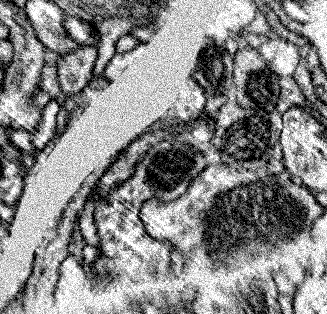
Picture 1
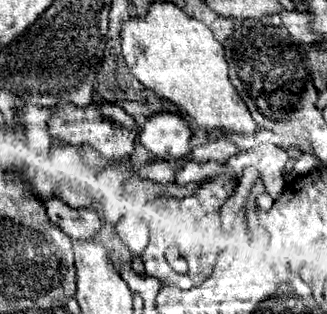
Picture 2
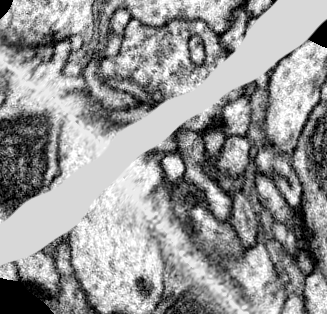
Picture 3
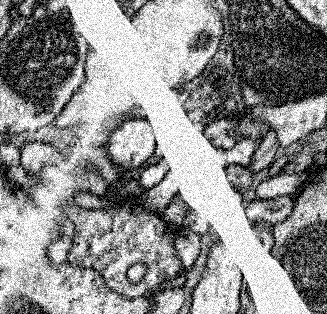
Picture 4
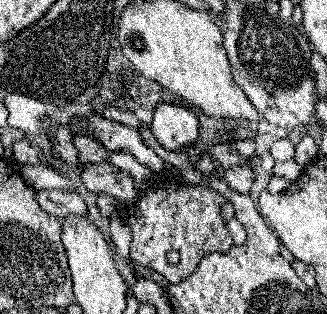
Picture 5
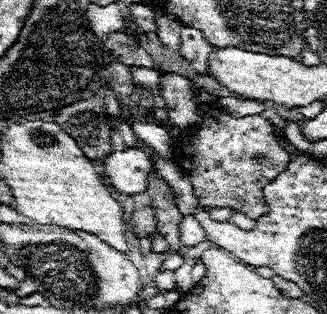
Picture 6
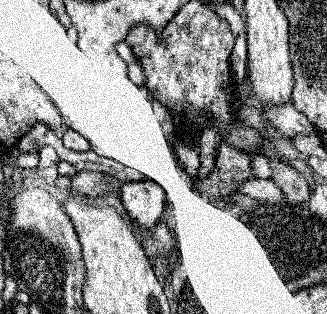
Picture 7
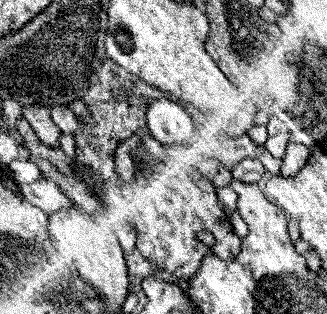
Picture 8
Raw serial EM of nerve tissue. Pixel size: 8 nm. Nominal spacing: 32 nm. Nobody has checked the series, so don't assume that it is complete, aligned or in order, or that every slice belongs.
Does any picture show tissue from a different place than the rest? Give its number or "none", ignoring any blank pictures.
1

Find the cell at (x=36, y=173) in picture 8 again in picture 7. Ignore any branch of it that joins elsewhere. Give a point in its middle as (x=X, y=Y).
(x=312, y=145)

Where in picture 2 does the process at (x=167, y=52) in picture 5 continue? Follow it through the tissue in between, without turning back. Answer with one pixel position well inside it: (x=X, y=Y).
(x=178, y=59)

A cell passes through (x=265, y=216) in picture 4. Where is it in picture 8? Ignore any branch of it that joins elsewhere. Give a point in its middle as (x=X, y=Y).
(x=46, y=195)

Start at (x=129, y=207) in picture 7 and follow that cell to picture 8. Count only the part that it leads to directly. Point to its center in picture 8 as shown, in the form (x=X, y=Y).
(x=167, y=121)

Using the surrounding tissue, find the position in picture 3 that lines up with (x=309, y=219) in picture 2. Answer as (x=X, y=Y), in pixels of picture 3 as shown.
(x=55, y=2)

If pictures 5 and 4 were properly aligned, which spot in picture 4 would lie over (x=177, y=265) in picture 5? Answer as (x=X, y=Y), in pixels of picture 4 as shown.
(x=130, y=279)

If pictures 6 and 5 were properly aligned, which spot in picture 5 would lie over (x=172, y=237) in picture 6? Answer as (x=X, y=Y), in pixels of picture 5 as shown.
(x=244, y=160)

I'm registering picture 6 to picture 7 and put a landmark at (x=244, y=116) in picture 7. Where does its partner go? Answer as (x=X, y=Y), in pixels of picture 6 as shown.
(x=193, y=90)

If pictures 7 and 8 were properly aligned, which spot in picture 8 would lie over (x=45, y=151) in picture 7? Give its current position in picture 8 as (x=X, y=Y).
(x=280, y=151)

